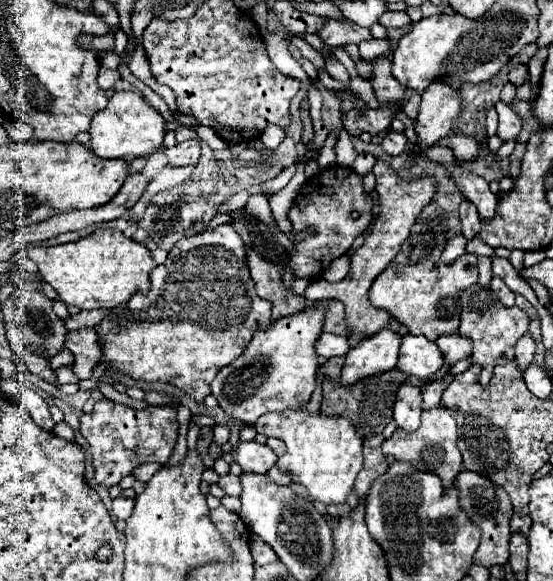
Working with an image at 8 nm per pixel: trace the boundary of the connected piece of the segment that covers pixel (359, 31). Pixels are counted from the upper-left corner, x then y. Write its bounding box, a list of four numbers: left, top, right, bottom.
[319,19,375,47]

